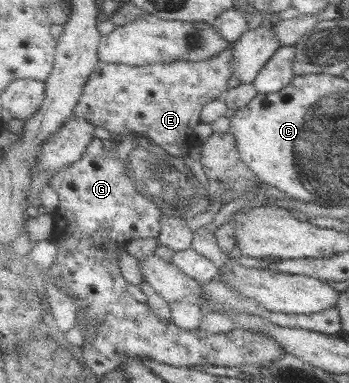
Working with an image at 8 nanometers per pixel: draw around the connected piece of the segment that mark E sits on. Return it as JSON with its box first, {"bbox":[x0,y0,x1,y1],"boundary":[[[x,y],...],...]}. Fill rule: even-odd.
{"bbox":[75,43,235,158],"boundary":[[[235,43],[222,54],[206,61],[184,61],[176,63],[158,63],[147,66],[131,66],[101,62],[90,78],[82,101],[76,108],[75,116],[90,119],[90,123],[109,130],[114,137],[148,136],[158,142],[176,157],[186,158],[190,149],[201,144],[196,134],[198,125],[202,123],[202,111],[208,103],[222,99],[230,89],[230,79],[234,75]]]}

